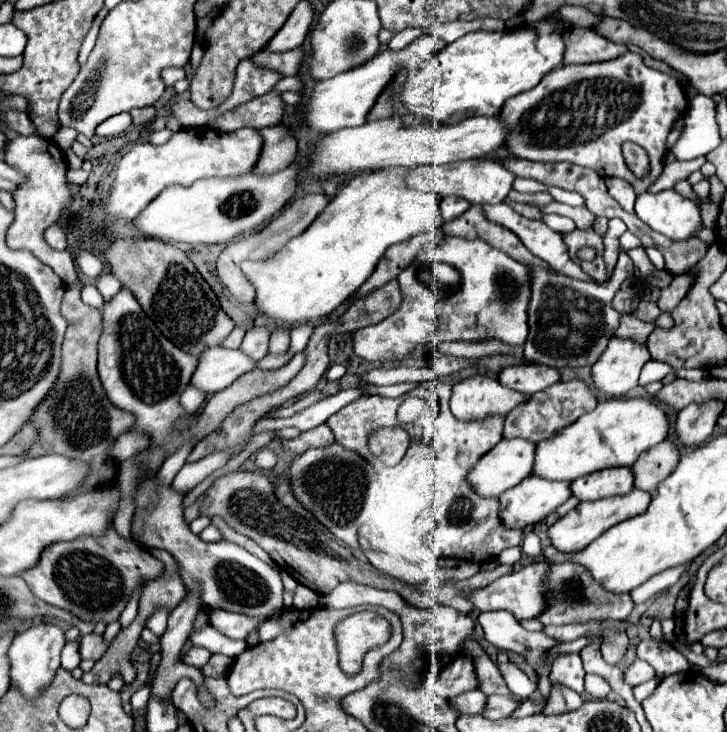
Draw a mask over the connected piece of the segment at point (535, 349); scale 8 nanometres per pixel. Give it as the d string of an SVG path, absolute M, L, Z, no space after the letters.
M626 252L620 254L620 264L608 286L582 282L560 272L548 272L538 266L530 266L532 278L532 300L528 310L530 334L524 344L524 358L534 364L552 368L582 368L592 366L608 340L616 334L620 312L612 308L612 298L620 290L620 284L634 272L634 264Z

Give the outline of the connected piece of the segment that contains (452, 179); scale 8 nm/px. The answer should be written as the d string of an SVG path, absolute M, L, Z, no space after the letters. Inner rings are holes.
M492 158L484 160L464 160L464 162L452 162L446 166L418 166L408 174L408 186L414 190L424 190L424 192L438 192L440 196L450 196L456 194L460 198L466 198L470 204L500 204L508 192L512 190L514 174L506 170L498 160L494 162Z

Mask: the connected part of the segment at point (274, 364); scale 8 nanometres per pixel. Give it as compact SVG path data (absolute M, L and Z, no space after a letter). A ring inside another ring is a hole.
M286 350L284 354L268 354L268 356L264 356L256 366L258 366L258 368L264 368L264 370L276 370L276 368L284 366L290 358L292 358L292 352L290 352L290 350Z

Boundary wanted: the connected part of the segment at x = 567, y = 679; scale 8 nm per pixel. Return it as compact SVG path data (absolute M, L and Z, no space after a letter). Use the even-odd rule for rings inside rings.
M560 654L552 662L552 672L550 680L564 684L578 694L584 692L584 668L582 668L582 658L580 654Z

